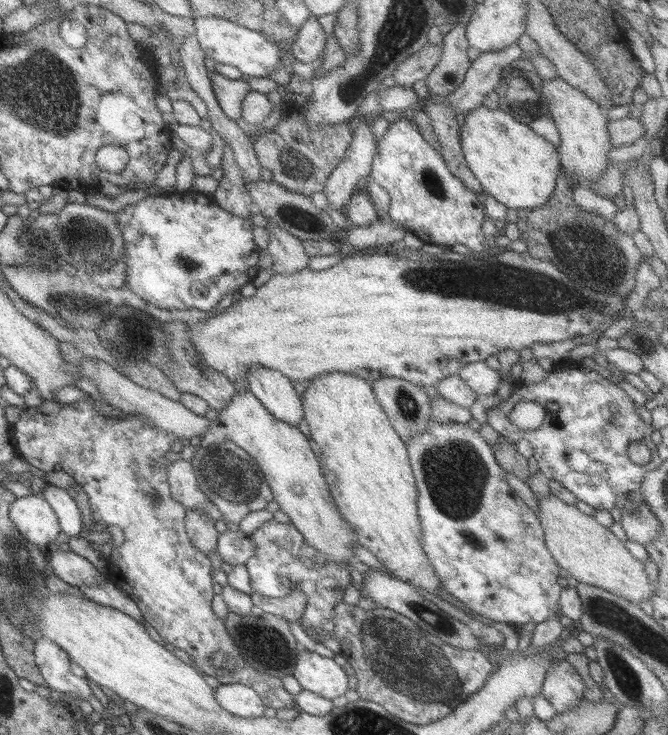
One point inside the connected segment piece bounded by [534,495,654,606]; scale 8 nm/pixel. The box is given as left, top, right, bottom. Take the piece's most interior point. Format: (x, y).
(589, 552)

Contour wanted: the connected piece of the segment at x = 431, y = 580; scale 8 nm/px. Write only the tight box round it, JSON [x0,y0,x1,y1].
[300,372,442,595]

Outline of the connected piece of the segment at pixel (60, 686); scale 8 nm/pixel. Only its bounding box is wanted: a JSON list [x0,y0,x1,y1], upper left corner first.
[33,636,103,714]

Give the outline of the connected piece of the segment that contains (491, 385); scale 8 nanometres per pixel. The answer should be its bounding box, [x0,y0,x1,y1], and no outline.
[457,361,500,395]

